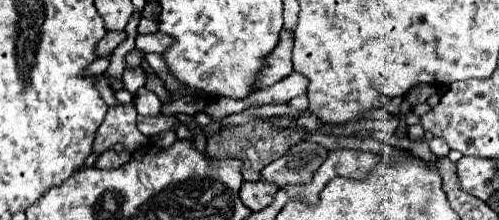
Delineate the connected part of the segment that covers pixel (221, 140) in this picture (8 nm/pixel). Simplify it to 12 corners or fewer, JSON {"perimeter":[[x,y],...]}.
{"perimeter":[[265,120],[221,126],[207,140],[213,160],[239,158],[247,182],[305,132]]}

